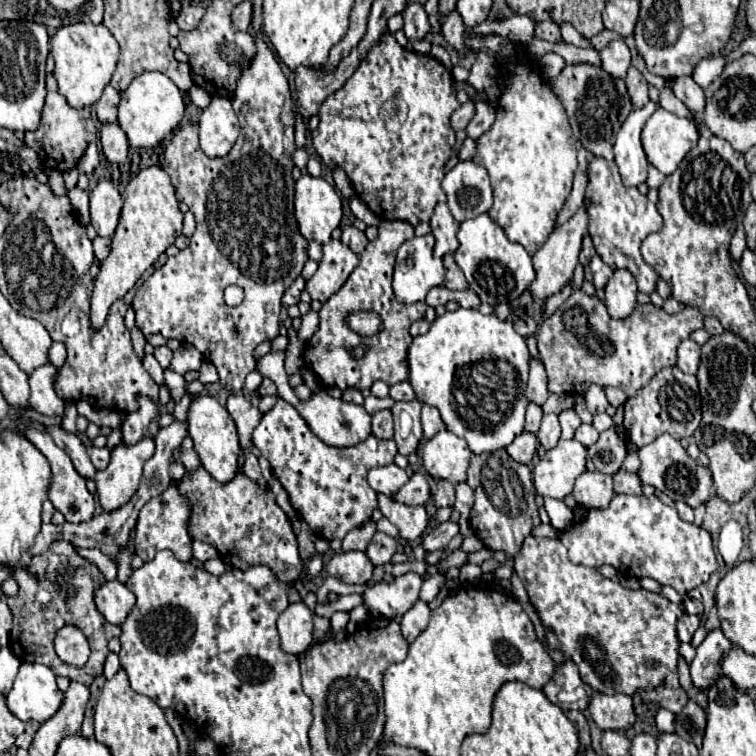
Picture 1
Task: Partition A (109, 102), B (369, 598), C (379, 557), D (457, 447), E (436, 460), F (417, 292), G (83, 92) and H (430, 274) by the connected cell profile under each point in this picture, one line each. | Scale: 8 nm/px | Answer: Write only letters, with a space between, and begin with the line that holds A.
A
B
C
D E
F H
G

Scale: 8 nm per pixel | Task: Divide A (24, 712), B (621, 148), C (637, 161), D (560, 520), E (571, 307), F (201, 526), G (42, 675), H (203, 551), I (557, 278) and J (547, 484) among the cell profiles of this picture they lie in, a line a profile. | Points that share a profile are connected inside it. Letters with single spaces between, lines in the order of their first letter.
A G
B C
D
E
F
H
I
J

